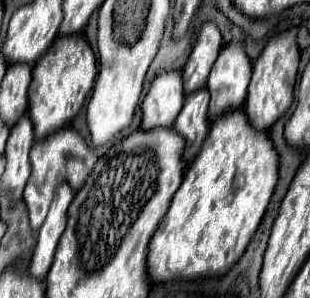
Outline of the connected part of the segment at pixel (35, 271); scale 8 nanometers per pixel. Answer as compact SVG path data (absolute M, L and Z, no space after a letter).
M59 185L57 193L53 197L53 205L49 207L47 219L39 229L39 237L37 237L37 245L35 245L35 253L33 253L33 261L31 261L31 275L43 279L53 263L53 255L55 255L55 247L57 241L65 229L67 223L67 207L73 199L73 189L69 185Z

